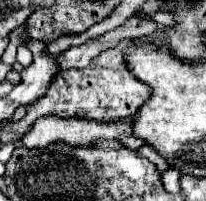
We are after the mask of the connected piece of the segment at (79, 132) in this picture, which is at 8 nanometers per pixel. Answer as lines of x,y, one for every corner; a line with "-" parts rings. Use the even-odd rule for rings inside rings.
47,115
47,117
39,117
31,125
31,129
23,135
21,143
27,149
45,147
45,145
51,145
51,143
67,143
67,145
73,145
73,147
93,147
97,141
119,139
121,135
131,135
131,131
133,131
133,121
109,121
109,123
103,123
103,121
91,121
91,119
79,119
79,117
65,119
65,117

